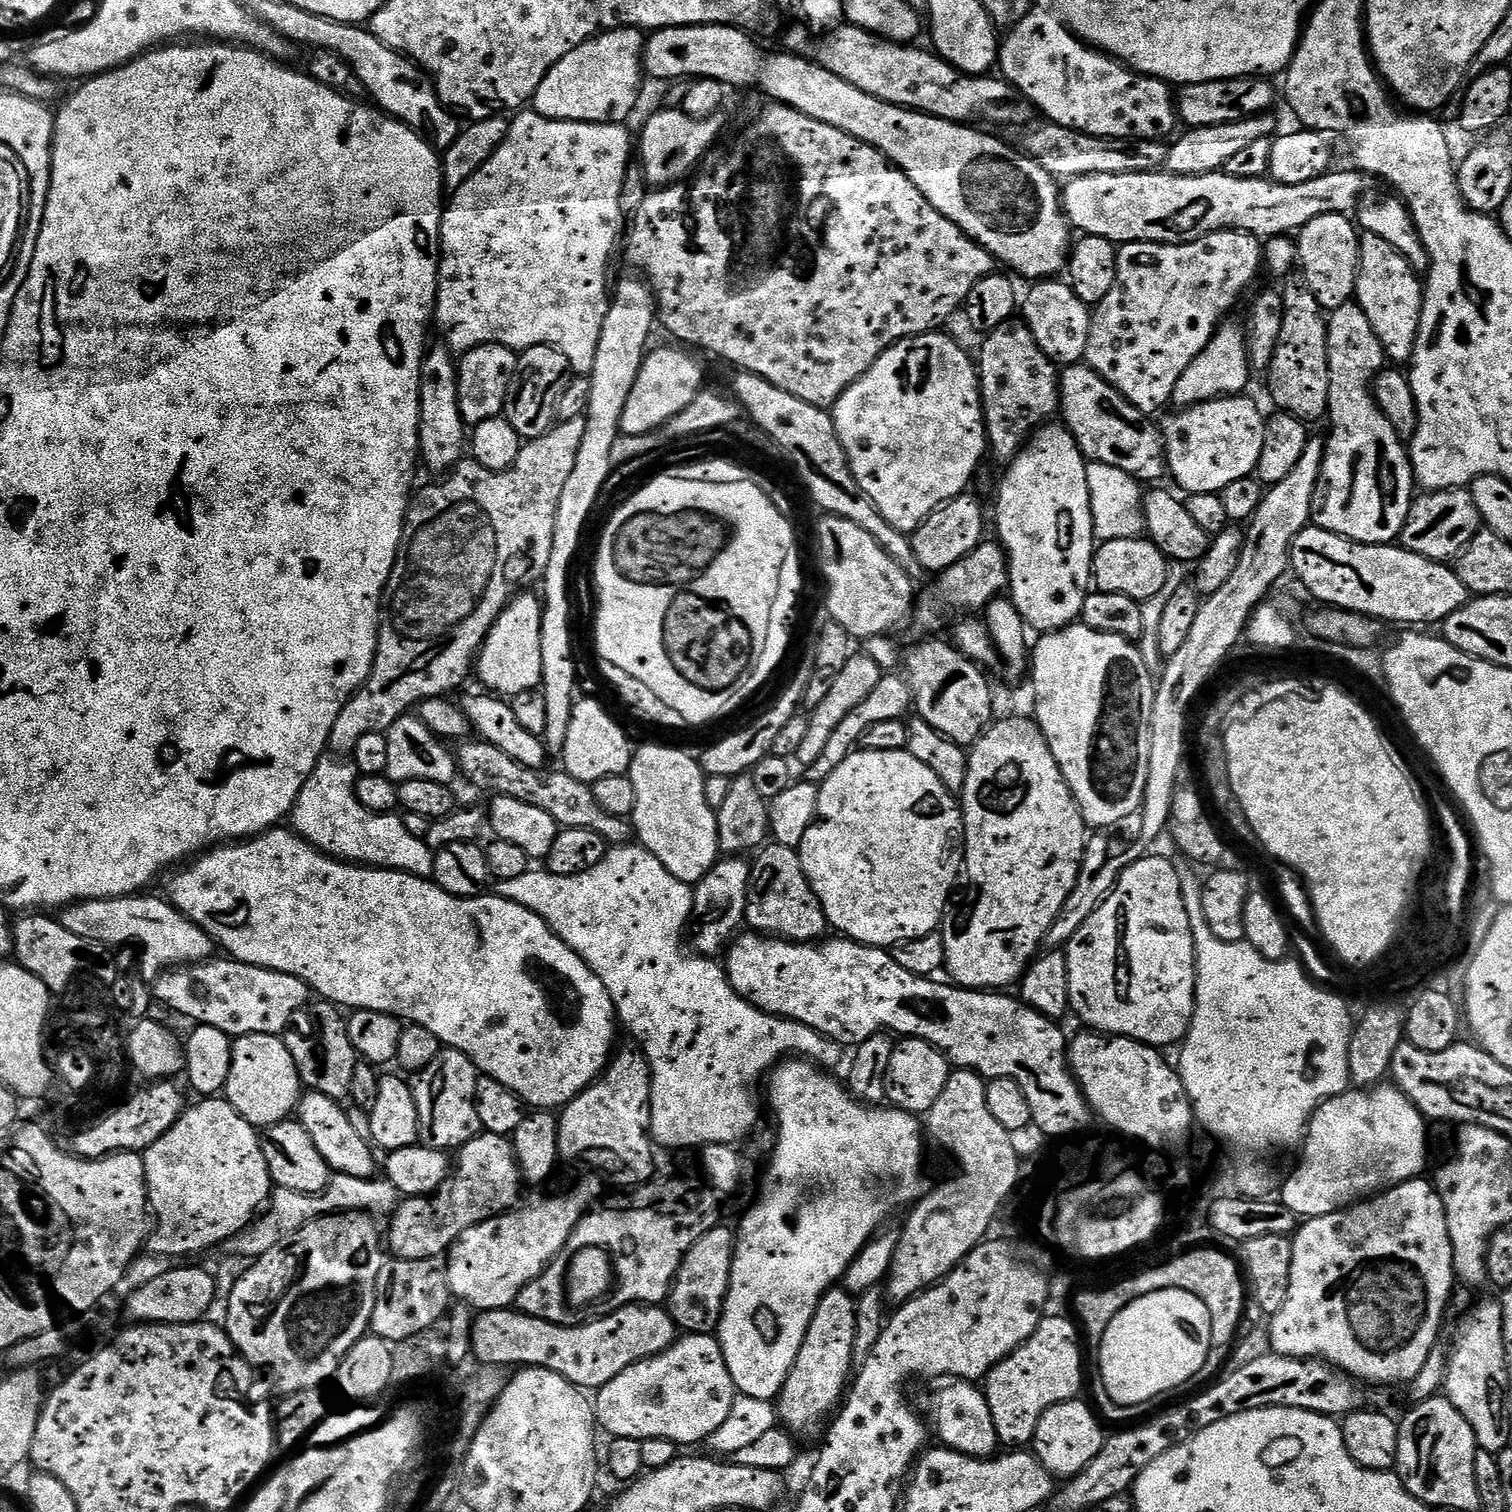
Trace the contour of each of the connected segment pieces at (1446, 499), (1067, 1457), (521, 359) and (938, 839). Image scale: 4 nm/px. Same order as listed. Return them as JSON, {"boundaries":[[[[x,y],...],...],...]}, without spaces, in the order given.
{"boundaries":[[[[1467,487],[1447,488],[1441,492],[1425,491],[1420,495],[1413,499],[1412,508],[1408,511],[1404,529],[1398,537],[1399,547],[1414,554],[1422,554],[1431,560],[1455,561],[1461,550],[1482,528],[1478,506],[1474,506],[1471,491]]],[[[1077,1398],[1050,1406],[1050,1410],[1046,1410],[1038,1422],[1038,1430],[1030,1448],[1053,1478],[1079,1476],[1082,1470],[1086,1470],[1086,1466],[1090,1466],[1090,1462],[1094,1462],[1094,1458],[1098,1458],[1104,1445],[1106,1432],[1100,1429],[1100,1420],[1092,1413],[1091,1406],[1082,1401]]],[[[548,344],[525,348],[519,353],[516,373],[502,415],[510,422],[510,426],[514,426],[514,430],[518,430],[521,441],[537,440],[552,431],[558,420],[559,403],[566,394],[566,386],[572,375],[566,354]]],[[[857,750],[848,755],[846,759],[819,785],[818,810],[816,820],[806,830],[806,838],[802,838],[800,847],[800,861],[802,870],[814,890],[818,894],[818,902],[822,902],[822,910],[826,914],[829,925],[837,928],[841,937],[856,941],[857,944],[869,944],[871,948],[891,949],[893,944],[909,940],[910,938],[922,938],[926,934],[937,931],[945,919],[944,907],[952,896],[952,887],[956,884],[956,875],[962,872],[962,853],[964,851],[964,814],[957,797],[946,790],[946,786],[918,758],[914,758],[907,750]]]]}

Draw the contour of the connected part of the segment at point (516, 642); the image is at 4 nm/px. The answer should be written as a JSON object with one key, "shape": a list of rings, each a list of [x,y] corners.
{"shape":[[[520,594],[504,609],[484,640],[474,665],[475,675],[485,684],[487,691],[504,698],[531,692],[541,687],[542,642],[540,641],[540,614],[542,600],[539,595]]]}

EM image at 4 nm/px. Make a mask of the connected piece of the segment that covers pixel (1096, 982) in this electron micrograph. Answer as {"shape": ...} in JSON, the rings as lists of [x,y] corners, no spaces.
{"shape":[[[1145,854],[1134,861],[1116,883],[1116,889],[1109,894],[1098,910],[1082,922],[1080,929],[1068,939],[1066,955],[1068,957],[1068,969],[1070,970],[1070,1008],[1081,1020],[1081,1025],[1087,1026],[1093,1032],[1110,1036],[1125,1036],[1131,1040],[1137,1040],[1143,1044],[1151,1044],[1153,1048],[1167,1049],[1167,1044],[1179,1045],[1192,1028],[1192,1019],[1196,1009],[1196,947],[1194,946],[1194,934],[1190,926],[1190,918],[1186,914],[1186,906],[1182,902],[1182,890],[1180,879],[1176,873],[1177,865],[1171,864],[1164,856],[1151,856]]]}

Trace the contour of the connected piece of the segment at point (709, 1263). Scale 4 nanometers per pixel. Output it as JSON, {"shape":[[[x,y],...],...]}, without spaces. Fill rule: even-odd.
{"shape":[[[715,1226],[687,1253],[666,1301],[666,1311],[672,1316],[677,1329],[684,1334],[712,1334],[720,1327],[724,1304],[728,1301],[728,1287],[732,1277],[732,1260],[736,1256],[735,1231]]]}

